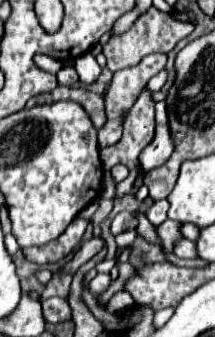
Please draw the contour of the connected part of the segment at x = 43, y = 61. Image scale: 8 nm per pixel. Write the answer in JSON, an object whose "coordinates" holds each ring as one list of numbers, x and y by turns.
{"coordinates":[[42,54,36,56,34,62,36,62,38,68,42,68,42,70,46,70,46,72,50,72,50,74,52,74,52,72,56,74,56,72,62,68,62,62,60,62,60,60,54,60,54,58,50,58,50,56,42,56]]}

